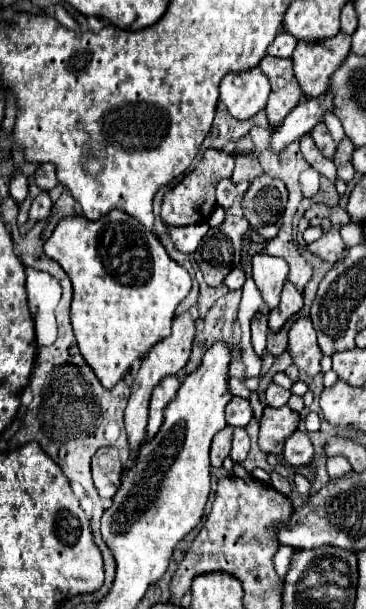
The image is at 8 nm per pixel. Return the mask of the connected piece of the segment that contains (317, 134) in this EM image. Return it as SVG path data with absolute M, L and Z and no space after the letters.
M319 122L319 124L311 130L311 136L313 136L315 146L319 148L319 152L321 152L323 156L327 156L327 158L333 158L337 144L333 142L333 138L331 138L331 134L327 132L327 128L325 128L323 122Z

